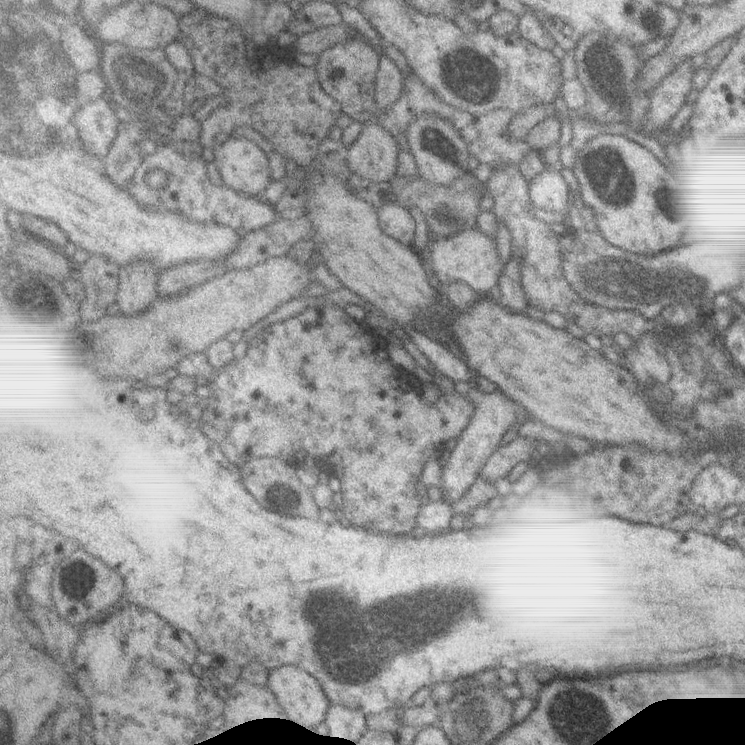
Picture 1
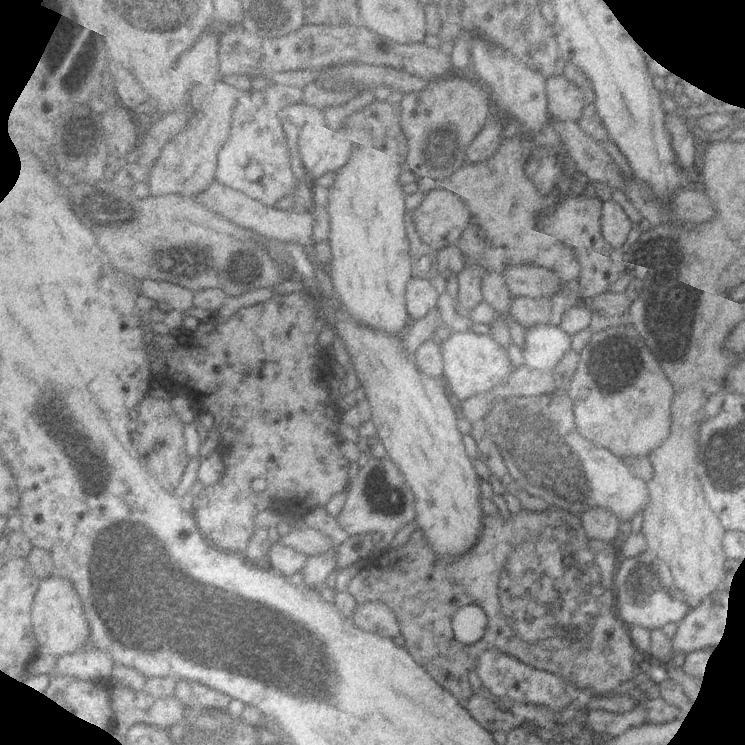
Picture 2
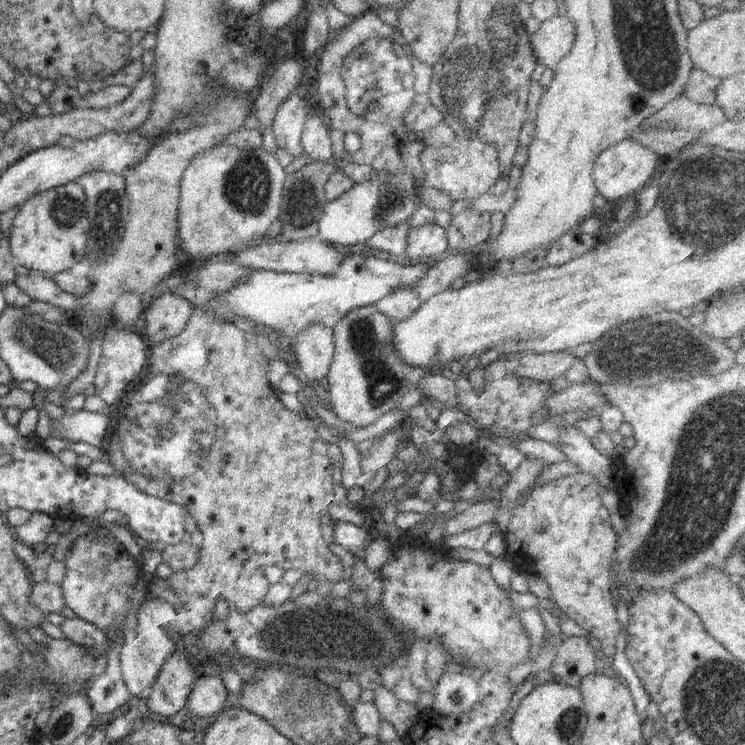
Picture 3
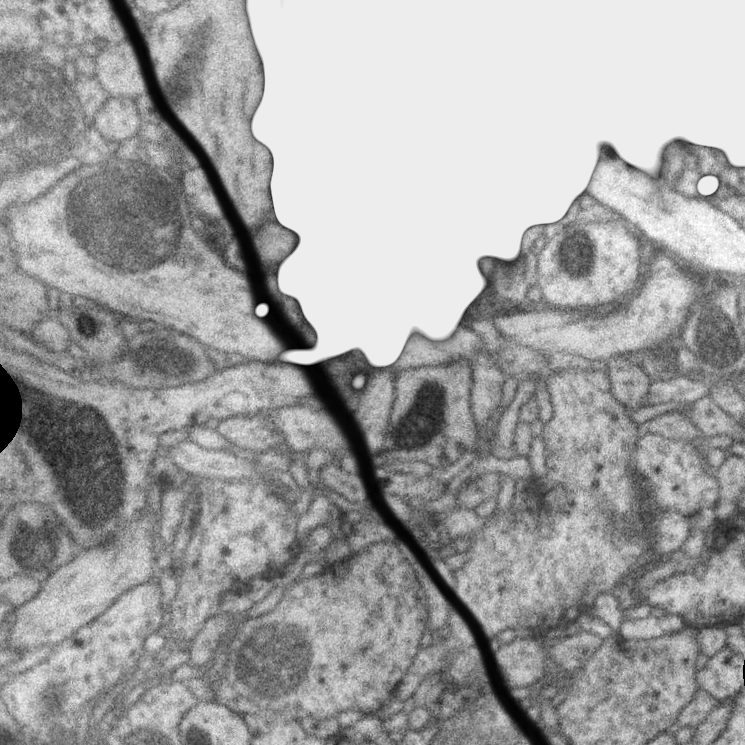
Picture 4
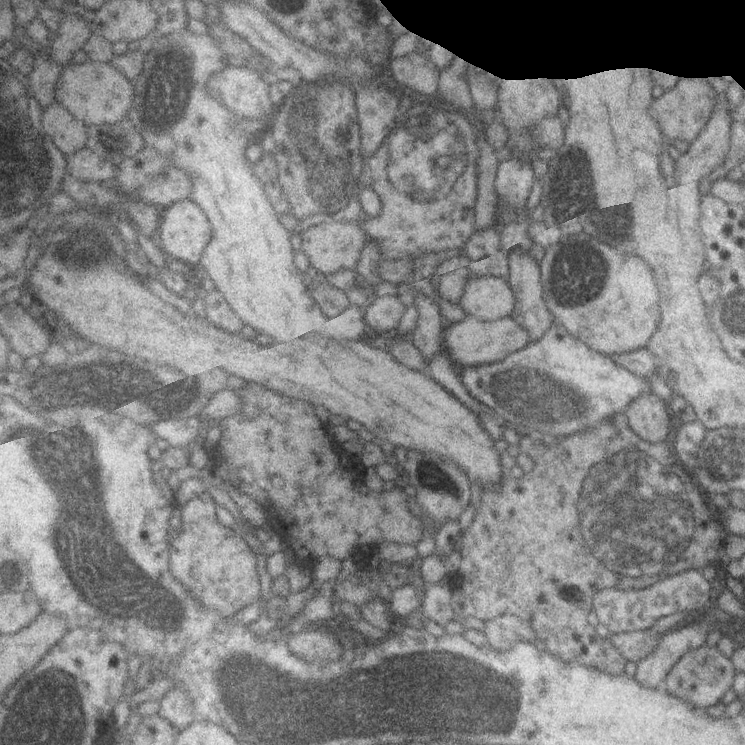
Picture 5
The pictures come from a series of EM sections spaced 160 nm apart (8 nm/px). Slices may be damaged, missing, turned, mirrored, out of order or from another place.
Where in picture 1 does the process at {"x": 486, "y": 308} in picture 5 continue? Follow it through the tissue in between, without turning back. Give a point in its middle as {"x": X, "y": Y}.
{"x": 550, "y": 191}

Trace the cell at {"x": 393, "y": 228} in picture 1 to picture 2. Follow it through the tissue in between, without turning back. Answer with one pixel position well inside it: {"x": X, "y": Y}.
{"x": 423, "y": 300}

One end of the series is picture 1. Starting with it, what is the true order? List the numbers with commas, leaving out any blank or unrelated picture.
1, 2, 5, 3, 4

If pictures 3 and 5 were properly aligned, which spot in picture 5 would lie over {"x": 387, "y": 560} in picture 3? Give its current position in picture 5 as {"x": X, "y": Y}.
{"x": 387, "y": 610}

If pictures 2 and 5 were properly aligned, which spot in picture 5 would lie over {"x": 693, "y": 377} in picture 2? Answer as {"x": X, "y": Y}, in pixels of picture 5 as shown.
{"x": 658, "y": 258}

